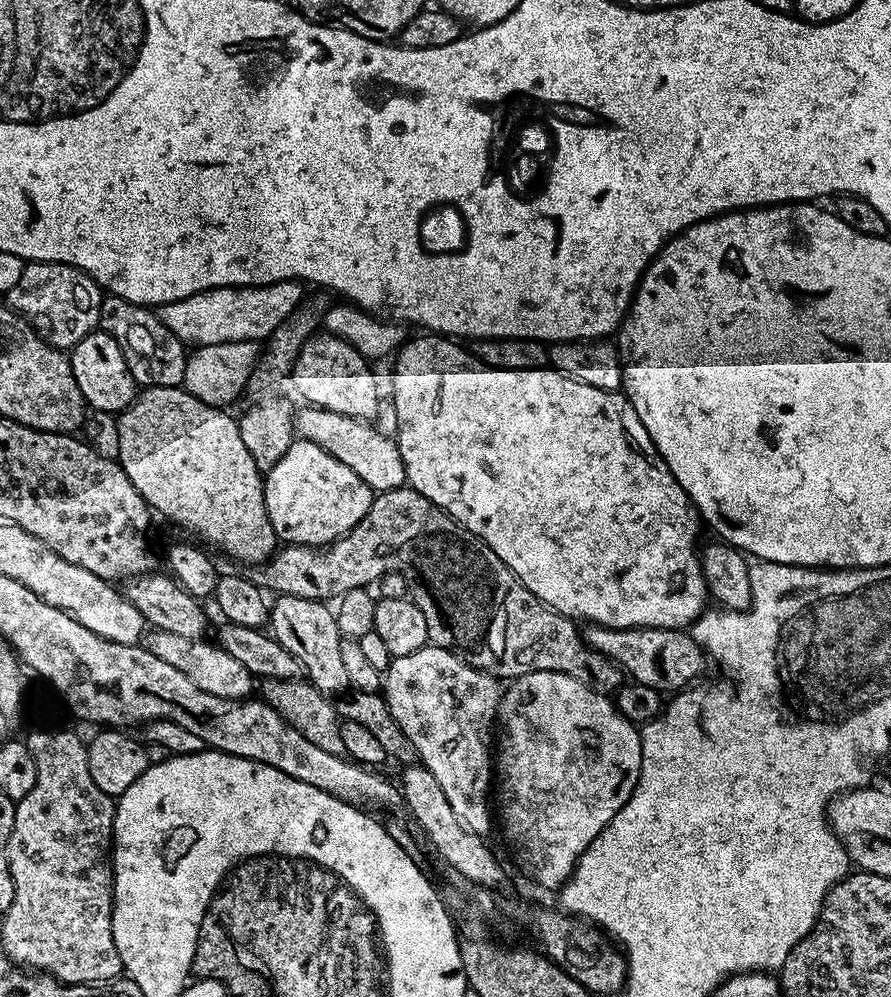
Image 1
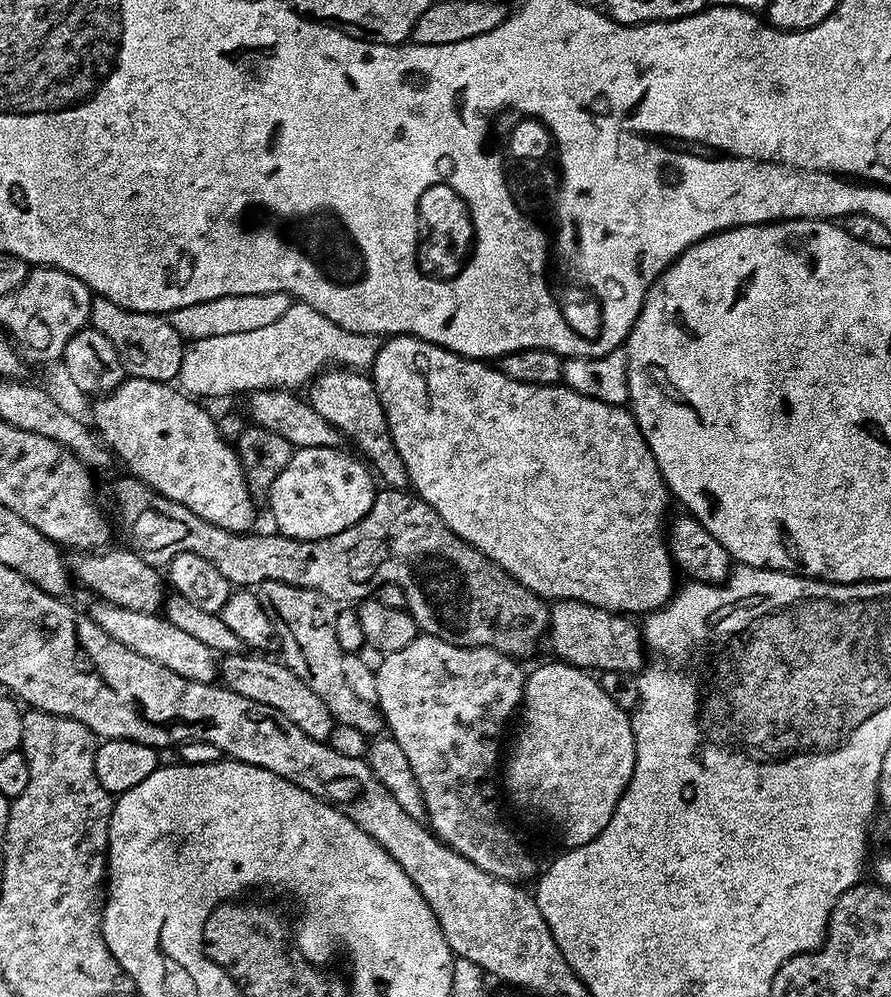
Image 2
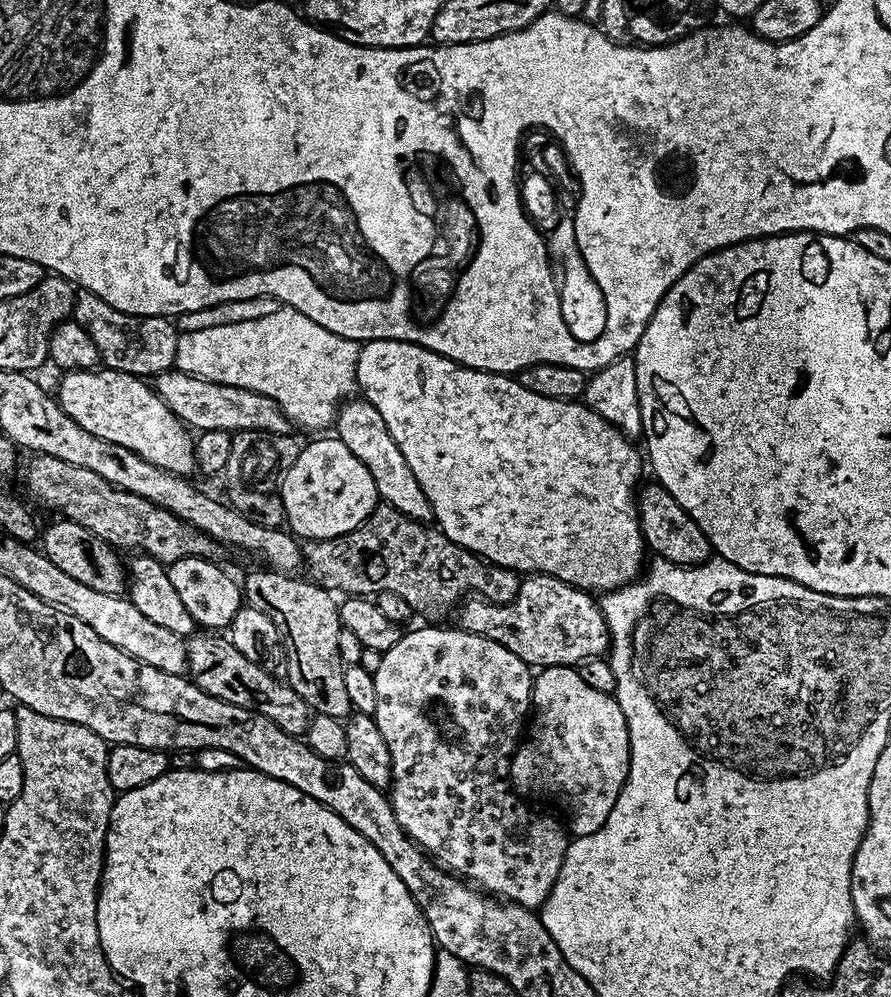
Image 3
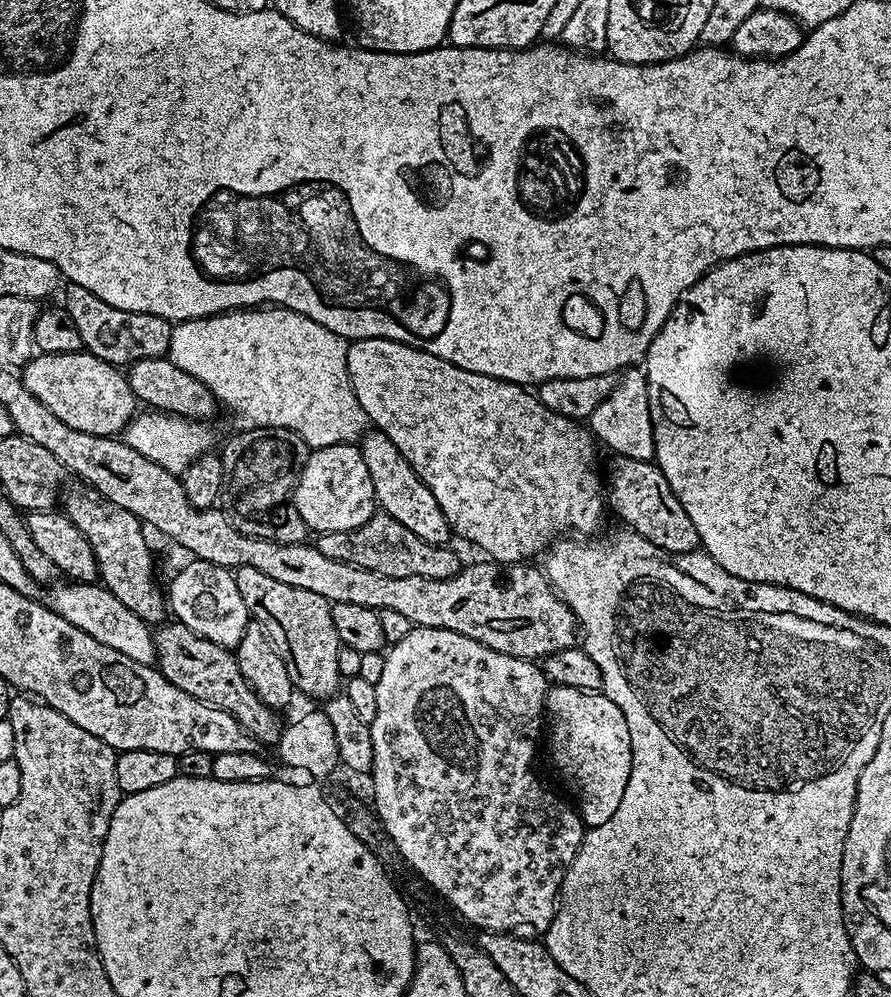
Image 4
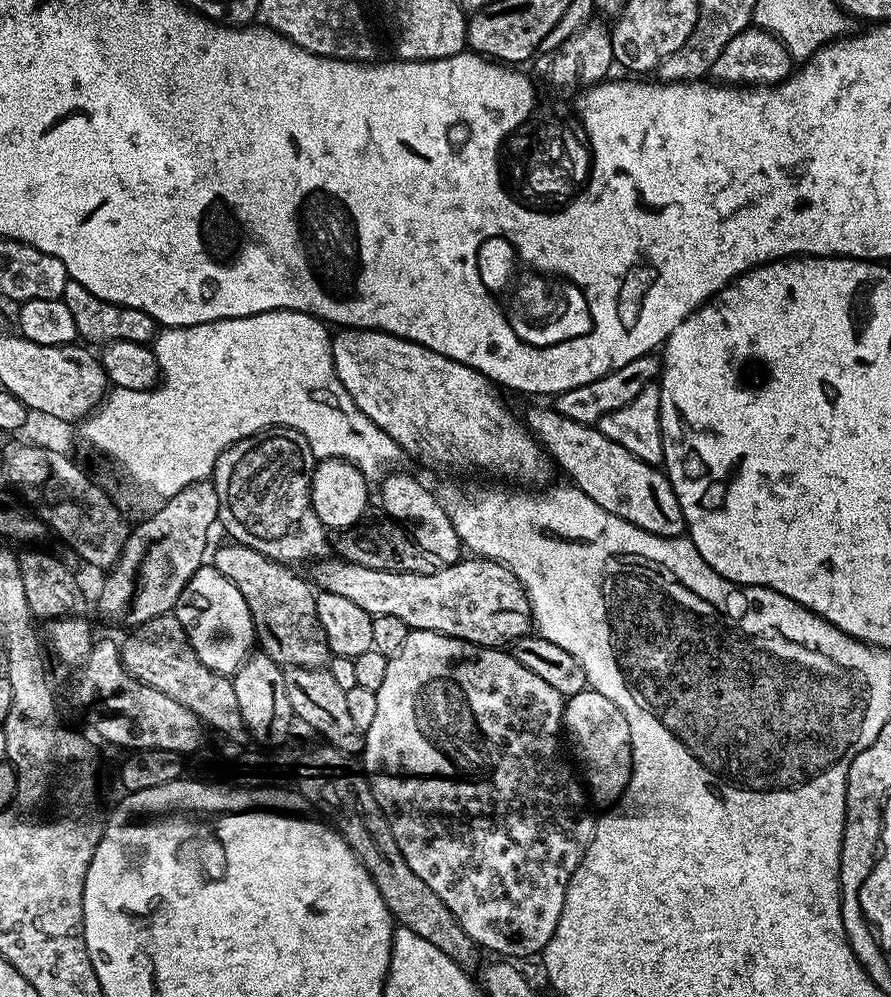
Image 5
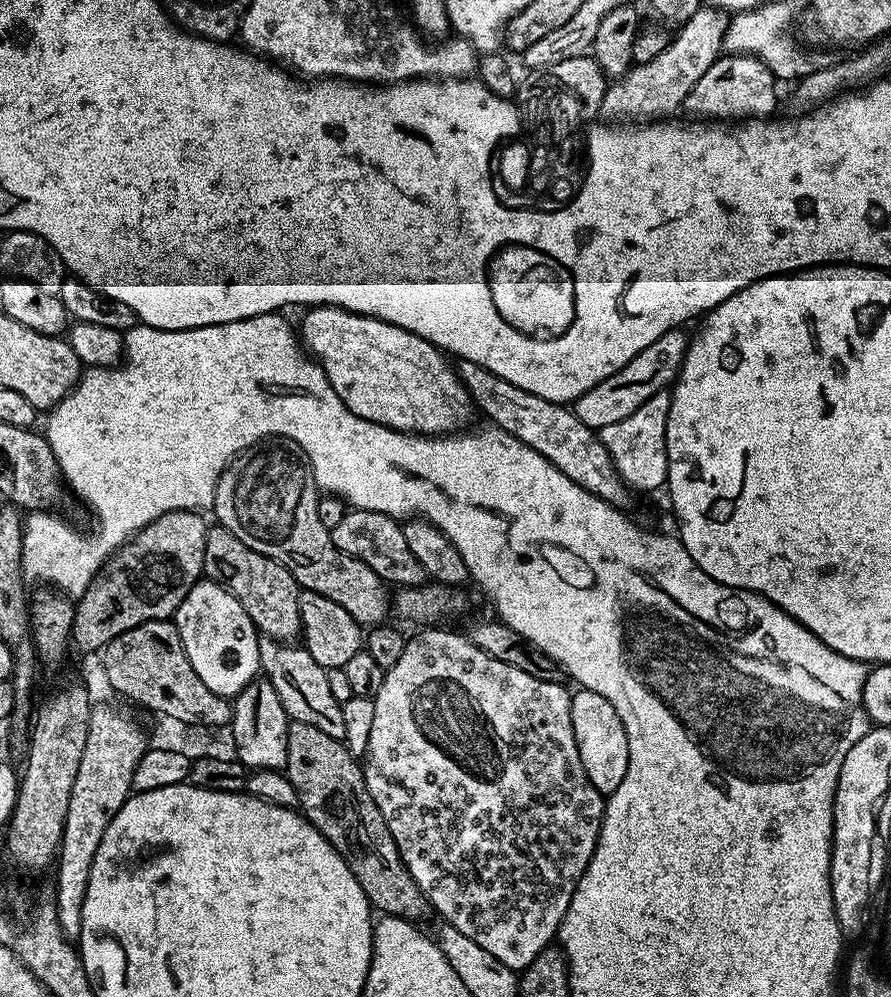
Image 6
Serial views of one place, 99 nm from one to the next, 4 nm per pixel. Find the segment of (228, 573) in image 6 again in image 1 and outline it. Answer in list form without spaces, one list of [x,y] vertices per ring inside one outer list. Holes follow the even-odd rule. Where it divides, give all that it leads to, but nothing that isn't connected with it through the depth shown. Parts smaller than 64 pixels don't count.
[[[277,595],[270,604],[270,632],[286,650],[290,650],[298,658],[307,677],[316,689],[329,698],[335,698],[336,711],[345,721],[354,720],[372,729],[373,734],[382,744],[382,748],[393,760],[412,762],[417,759],[415,749],[412,748],[408,736],[400,728],[398,722],[388,708],[388,701],[383,695],[374,692],[351,690],[350,681],[346,672],[346,665],[342,662],[342,646],[340,627],[336,621],[335,611],[325,601],[311,600],[310,598],[294,598],[293,596]]]

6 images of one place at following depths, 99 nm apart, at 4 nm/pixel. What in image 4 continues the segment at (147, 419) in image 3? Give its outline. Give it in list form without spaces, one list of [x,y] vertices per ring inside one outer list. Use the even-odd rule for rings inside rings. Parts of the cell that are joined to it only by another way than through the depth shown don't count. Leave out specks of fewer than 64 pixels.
[[[83,350],[70,354],[46,352],[33,355],[22,369],[22,379],[26,390],[30,390],[30,394],[34,394],[34,398],[38,398],[38,402],[42,402],[42,406],[54,414],[54,418],[62,418],[66,426],[74,426],[74,430],[82,430],[86,434],[115,437],[123,433],[128,421],[138,412],[138,401],[130,390],[127,375],[117,365],[102,362],[102,358]]]

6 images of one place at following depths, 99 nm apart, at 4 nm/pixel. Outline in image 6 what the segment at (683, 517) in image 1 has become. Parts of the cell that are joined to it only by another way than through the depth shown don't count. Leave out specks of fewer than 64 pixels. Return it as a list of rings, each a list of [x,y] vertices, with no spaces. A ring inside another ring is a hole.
[[[328,304],[309,307],[305,312],[308,313],[304,321],[298,324],[303,347],[318,361],[330,386],[334,386],[334,394],[338,394],[358,418],[384,424],[396,432],[421,436],[443,436],[467,429],[464,427],[474,417],[472,398],[460,381],[459,371],[453,365],[452,368],[448,365],[449,357],[429,340],[410,330],[402,330],[402,326],[382,322],[376,316],[363,316],[345,308],[331,308]]]

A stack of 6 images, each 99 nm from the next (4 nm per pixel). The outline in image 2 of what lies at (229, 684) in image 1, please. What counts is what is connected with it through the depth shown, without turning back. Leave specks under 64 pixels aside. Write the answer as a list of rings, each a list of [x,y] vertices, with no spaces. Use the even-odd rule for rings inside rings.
[[[97,599],[95,603],[90,609],[92,621],[102,626],[110,638],[134,650],[134,654],[142,654],[142,658],[150,658],[150,662],[158,662],[158,666],[166,666],[166,670],[174,670],[174,674],[182,674],[182,678],[190,678],[194,682],[210,684],[217,679],[217,653],[212,652],[210,646],[203,642],[197,642],[191,634],[178,630],[178,626],[164,619],[163,615],[116,608],[102,599]]]

